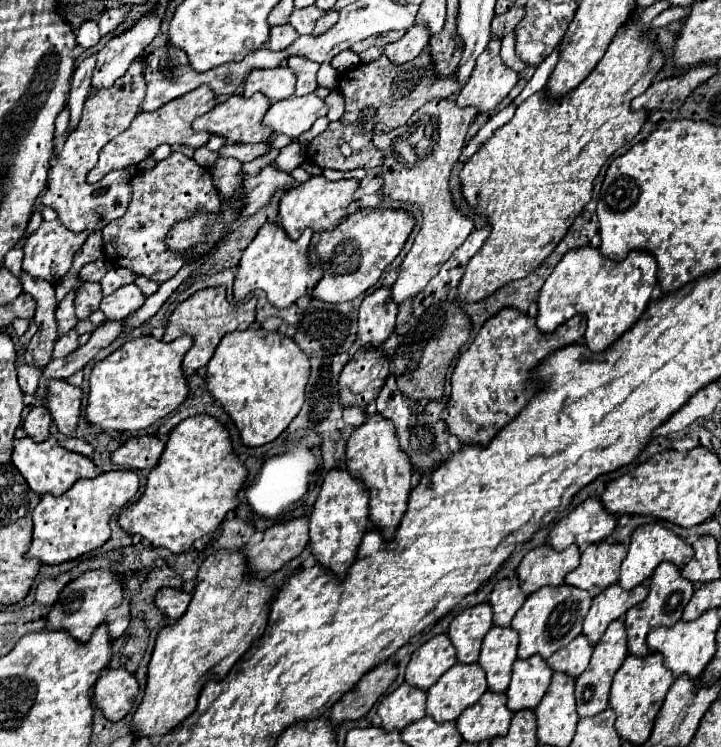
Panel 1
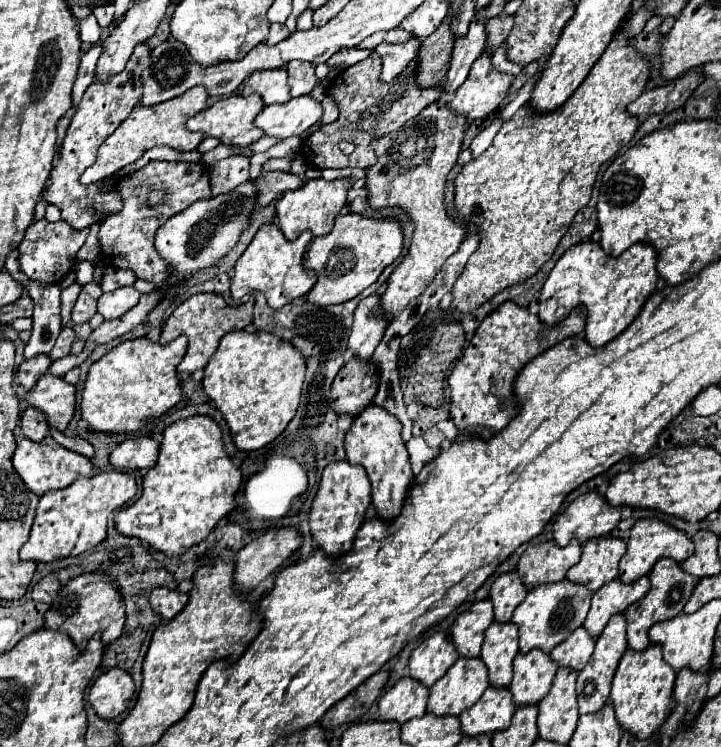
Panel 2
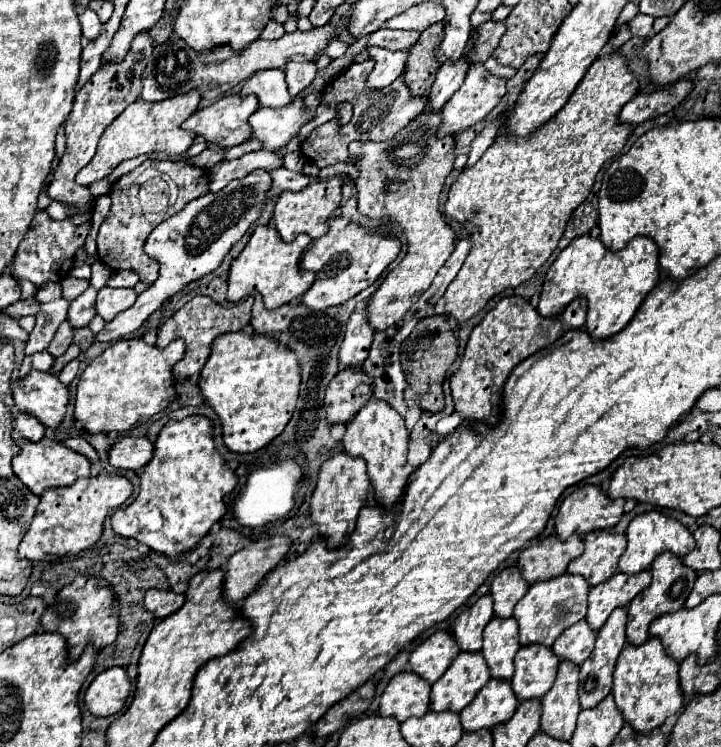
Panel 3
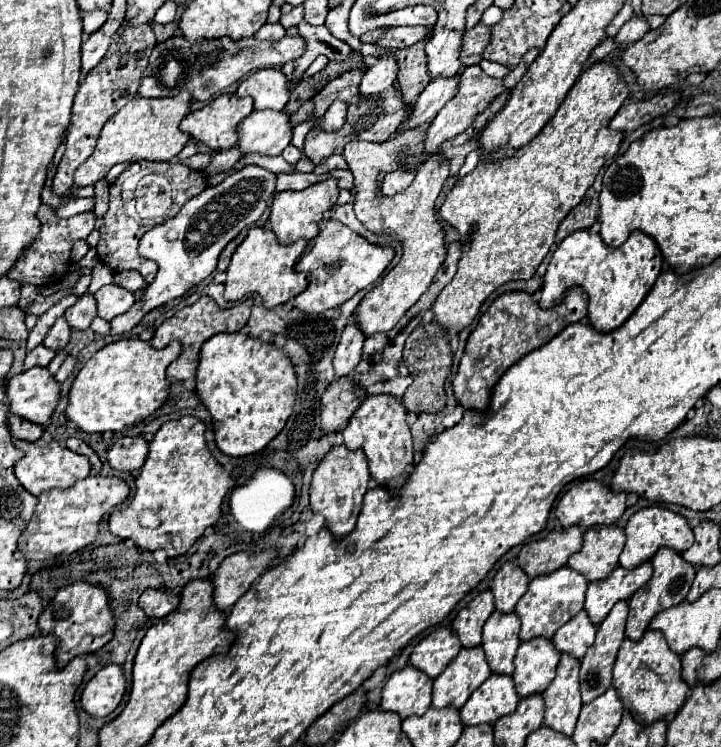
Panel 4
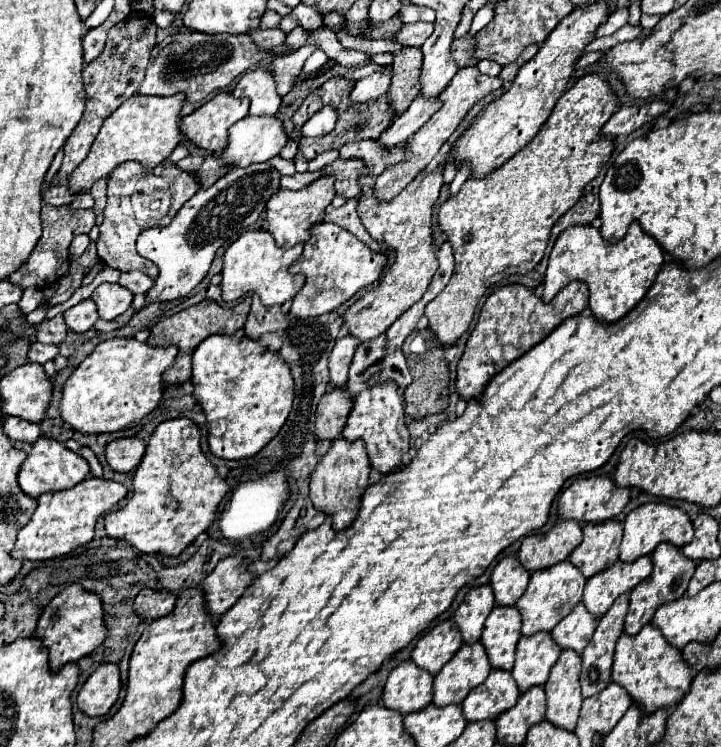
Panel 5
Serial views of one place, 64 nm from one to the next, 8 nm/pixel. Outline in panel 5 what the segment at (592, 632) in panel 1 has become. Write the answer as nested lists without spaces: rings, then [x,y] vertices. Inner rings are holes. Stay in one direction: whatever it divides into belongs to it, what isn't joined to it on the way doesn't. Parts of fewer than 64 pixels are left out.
[[[640,556],[634,562],[616,560],[610,568],[586,580],[582,602],[596,618],[600,618],[620,594],[630,592],[638,582],[642,582],[650,574],[652,574],[650,556]]]

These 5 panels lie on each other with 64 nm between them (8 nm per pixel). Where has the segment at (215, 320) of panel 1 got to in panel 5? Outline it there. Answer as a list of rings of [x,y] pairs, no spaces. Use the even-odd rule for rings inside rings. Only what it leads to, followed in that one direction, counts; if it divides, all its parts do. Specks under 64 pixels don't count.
[[[246,298],[244,302],[240,302],[238,306],[234,308],[224,308],[224,306],[218,306],[216,302],[200,302],[200,304],[194,304],[174,316],[168,316],[164,320],[160,320],[158,324],[152,326],[150,330],[150,336],[148,336],[148,344],[152,346],[178,346],[178,356],[176,356],[176,362],[172,368],[168,368],[164,374],[162,374],[162,380],[168,384],[168,382],[174,382],[174,384],[184,384],[190,380],[192,376],[192,368],[190,368],[190,356],[194,352],[194,348],[208,336],[212,334],[234,334],[236,330],[240,330],[246,322],[246,316],[250,312],[250,298]]]

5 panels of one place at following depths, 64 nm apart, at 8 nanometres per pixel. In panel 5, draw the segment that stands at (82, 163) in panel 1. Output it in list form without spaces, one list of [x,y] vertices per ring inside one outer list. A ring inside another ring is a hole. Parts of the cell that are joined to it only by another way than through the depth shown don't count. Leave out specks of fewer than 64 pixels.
[[[132,12],[108,32],[108,40],[102,54],[94,58],[90,64],[86,64],[84,68],[84,84],[86,84],[86,96],[88,96],[86,110],[82,120],[74,128],[72,136],[64,144],[64,160],[58,172],[62,180],[68,180],[72,170],[86,158],[104,118],[108,118],[124,100],[128,100],[132,94],[138,92],[138,86],[144,80],[150,50],[156,44],[156,30],[158,26],[154,24],[152,16],[146,16],[142,12]]]

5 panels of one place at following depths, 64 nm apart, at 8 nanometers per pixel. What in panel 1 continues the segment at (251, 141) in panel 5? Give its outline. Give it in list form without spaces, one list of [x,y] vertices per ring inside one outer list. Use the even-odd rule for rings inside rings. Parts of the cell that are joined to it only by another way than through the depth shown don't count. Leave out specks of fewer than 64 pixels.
[[[316,94],[290,96],[288,100],[274,102],[262,118],[262,126],[270,128],[274,134],[286,134],[298,138],[302,132],[310,130],[314,120],[326,116],[328,108]]]

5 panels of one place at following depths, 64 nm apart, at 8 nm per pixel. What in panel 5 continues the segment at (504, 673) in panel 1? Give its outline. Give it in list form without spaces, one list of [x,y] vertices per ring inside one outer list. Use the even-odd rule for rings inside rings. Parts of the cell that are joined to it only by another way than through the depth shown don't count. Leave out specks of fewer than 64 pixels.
[[[494,606],[490,612],[480,642],[486,648],[492,668],[512,670],[514,650],[520,638],[520,612],[516,606]]]

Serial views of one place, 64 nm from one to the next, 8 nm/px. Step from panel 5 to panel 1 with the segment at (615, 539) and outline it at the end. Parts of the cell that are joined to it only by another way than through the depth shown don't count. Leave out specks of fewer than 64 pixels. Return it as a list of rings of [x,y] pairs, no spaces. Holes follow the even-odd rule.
[[[608,542],[590,544],[582,550],[578,568],[566,576],[566,584],[588,590],[592,596],[596,596],[610,584],[618,582],[618,572],[624,556],[626,556],[624,544]]]

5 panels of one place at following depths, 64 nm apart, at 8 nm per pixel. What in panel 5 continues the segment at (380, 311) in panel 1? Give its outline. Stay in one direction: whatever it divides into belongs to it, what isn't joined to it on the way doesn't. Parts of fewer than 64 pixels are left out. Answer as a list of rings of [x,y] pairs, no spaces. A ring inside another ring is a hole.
[[[348,334],[338,338],[338,342],[332,348],[330,358],[328,358],[328,370],[330,370],[328,390],[344,388],[344,384],[348,380],[348,364],[352,360],[352,352],[356,350],[356,346],[358,346],[356,340],[352,340],[352,336],[348,336]]]

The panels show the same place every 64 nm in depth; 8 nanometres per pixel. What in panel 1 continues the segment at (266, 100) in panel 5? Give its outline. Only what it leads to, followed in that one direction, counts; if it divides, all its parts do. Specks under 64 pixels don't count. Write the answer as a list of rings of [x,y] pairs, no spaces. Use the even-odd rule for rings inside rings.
[[[278,66],[274,70],[252,70],[244,82],[244,96],[252,96],[254,92],[262,92],[270,102],[286,100],[294,94],[292,70],[286,66]]]

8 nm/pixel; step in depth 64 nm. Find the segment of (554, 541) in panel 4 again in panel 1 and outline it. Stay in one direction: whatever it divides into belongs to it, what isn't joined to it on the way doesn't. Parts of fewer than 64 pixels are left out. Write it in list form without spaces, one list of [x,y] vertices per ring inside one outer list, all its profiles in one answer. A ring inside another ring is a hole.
[[[550,544],[532,548],[518,566],[520,588],[526,594],[542,586],[558,586],[564,582],[564,576],[576,568],[580,562],[580,550],[576,544],[570,544],[566,550],[558,552]]]

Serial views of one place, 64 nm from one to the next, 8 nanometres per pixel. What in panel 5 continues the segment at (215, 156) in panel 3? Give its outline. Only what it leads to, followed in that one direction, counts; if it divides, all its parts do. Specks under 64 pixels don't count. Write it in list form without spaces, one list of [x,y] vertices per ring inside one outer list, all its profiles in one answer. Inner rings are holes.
[[[188,156],[188,158],[180,160],[180,162],[176,162],[176,166],[178,166],[182,172],[194,174],[194,172],[200,168],[200,164],[202,164],[202,162],[204,162],[204,158],[202,158],[202,156]]]

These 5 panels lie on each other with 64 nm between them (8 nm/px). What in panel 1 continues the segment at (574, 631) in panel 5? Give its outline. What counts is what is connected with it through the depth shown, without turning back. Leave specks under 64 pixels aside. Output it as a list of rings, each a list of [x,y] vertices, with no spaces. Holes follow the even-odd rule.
[[[578,634],[572,640],[572,644],[554,652],[546,662],[556,672],[560,670],[560,672],[568,672],[570,676],[580,676],[588,668],[590,656],[592,656],[592,644],[584,634]]]

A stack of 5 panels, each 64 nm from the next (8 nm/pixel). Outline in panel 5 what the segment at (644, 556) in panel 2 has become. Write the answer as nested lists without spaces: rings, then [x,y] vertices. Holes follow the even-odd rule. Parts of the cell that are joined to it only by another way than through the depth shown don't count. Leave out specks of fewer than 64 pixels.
[[[646,502],[646,504],[638,506],[636,510],[632,510],[624,520],[624,538],[620,544],[620,560],[632,562],[640,556],[646,556],[660,542],[670,542],[670,544],[682,548],[684,544],[688,544],[688,540],[692,540],[692,536],[694,536],[694,526],[682,508],[666,504],[666,502]]]

